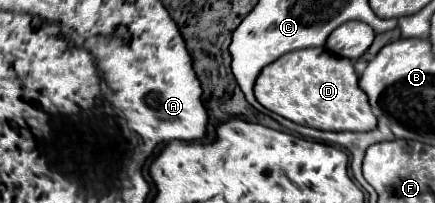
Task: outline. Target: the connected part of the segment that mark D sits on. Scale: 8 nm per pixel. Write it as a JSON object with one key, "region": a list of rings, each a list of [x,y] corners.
{"region":[[[324,47],[290,51],[288,55],[282,55],[274,63],[266,65],[260,71],[260,77],[256,79],[254,95],[266,109],[270,109],[294,123],[308,125],[314,129],[322,129],[322,131],[372,131],[372,129],[376,129],[376,117],[370,111],[366,93],[358,87],[358,75],[352,67],[352,61],[334,55]]]}

